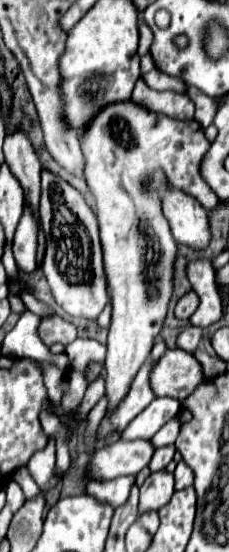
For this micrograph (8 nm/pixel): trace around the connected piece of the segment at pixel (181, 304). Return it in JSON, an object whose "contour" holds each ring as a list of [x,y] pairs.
{"contour":[[[191,290],[191,292],[187,292],[187,294],[177,302],[175,316],[181,318],[181,320],[189,320],[191,314],[197,310],[197,306],[199,306],[199,296]]]}

